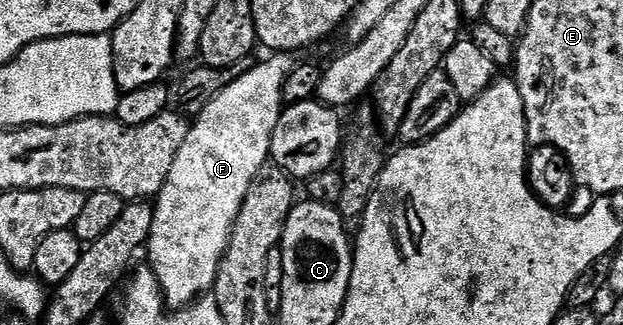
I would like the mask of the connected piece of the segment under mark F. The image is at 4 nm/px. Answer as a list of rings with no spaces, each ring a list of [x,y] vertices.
[[[275,53],[267,62],[259,61],[251,70],[244,72],[244,76],[232,80],[224,92],[215,96],[212,104],[196,115],[188,132],[188,140],[184,140],[180,152],[176,152],[176,164],[172,164],[172,172],[168,172],[168,180],[153,203],[154,219],[148,243],[148,269],[156,276],[167,307],[188,306],[199,296],[213,291],[218,269],[244,204],[244,196],[248,196],[252,180],[256,180],[270,158],[272,132],[276,132],[276,120],[280,120],[284,109],[282,89],[292,69],[290,58],[289,53]]]

